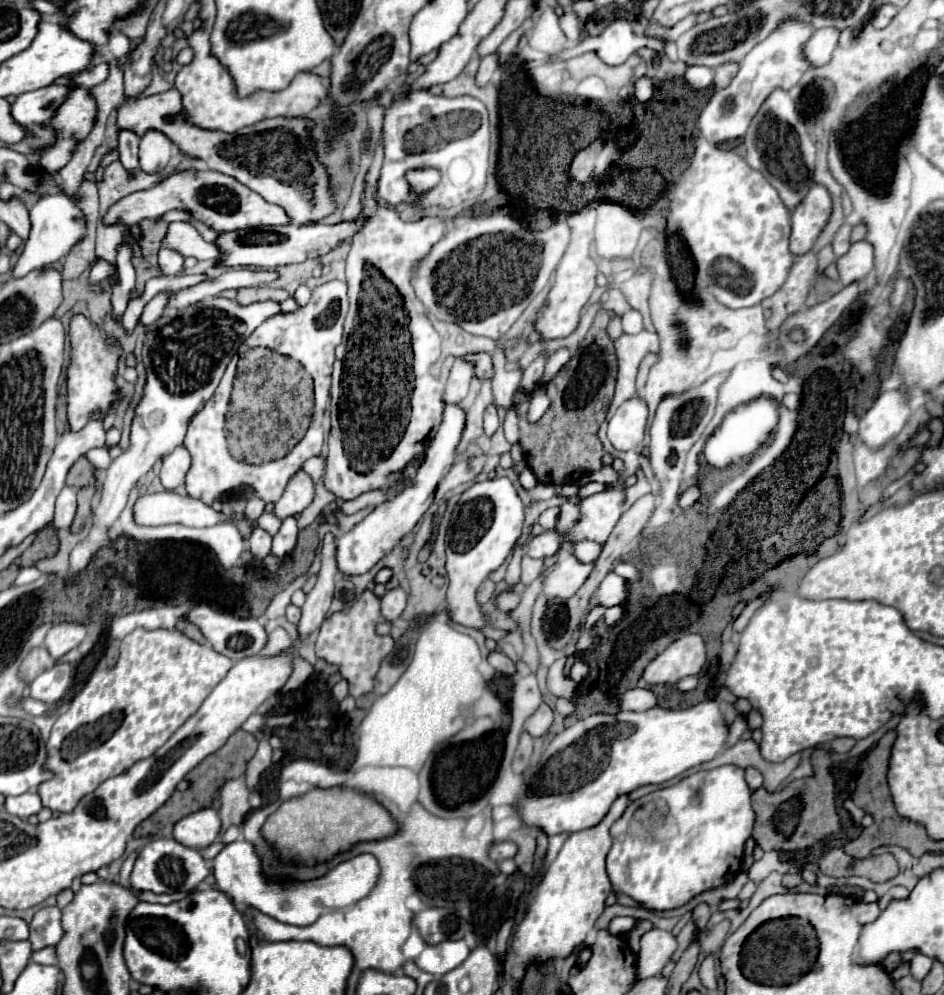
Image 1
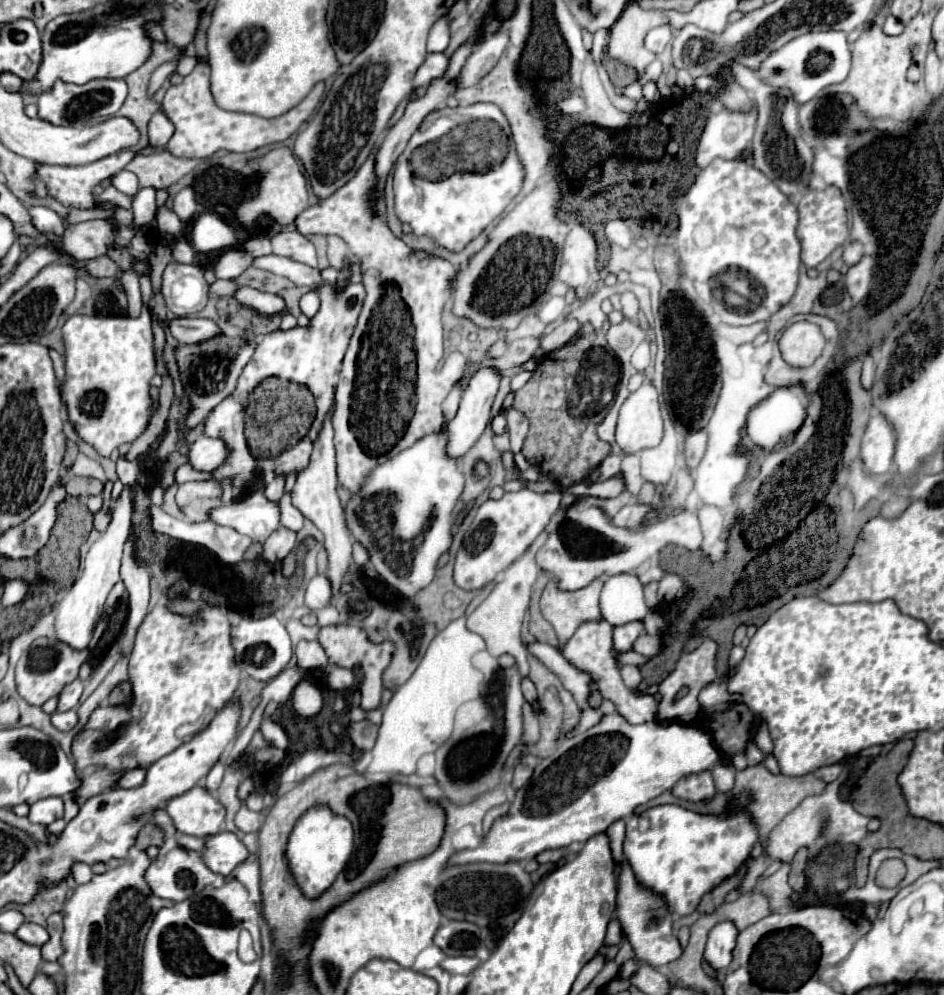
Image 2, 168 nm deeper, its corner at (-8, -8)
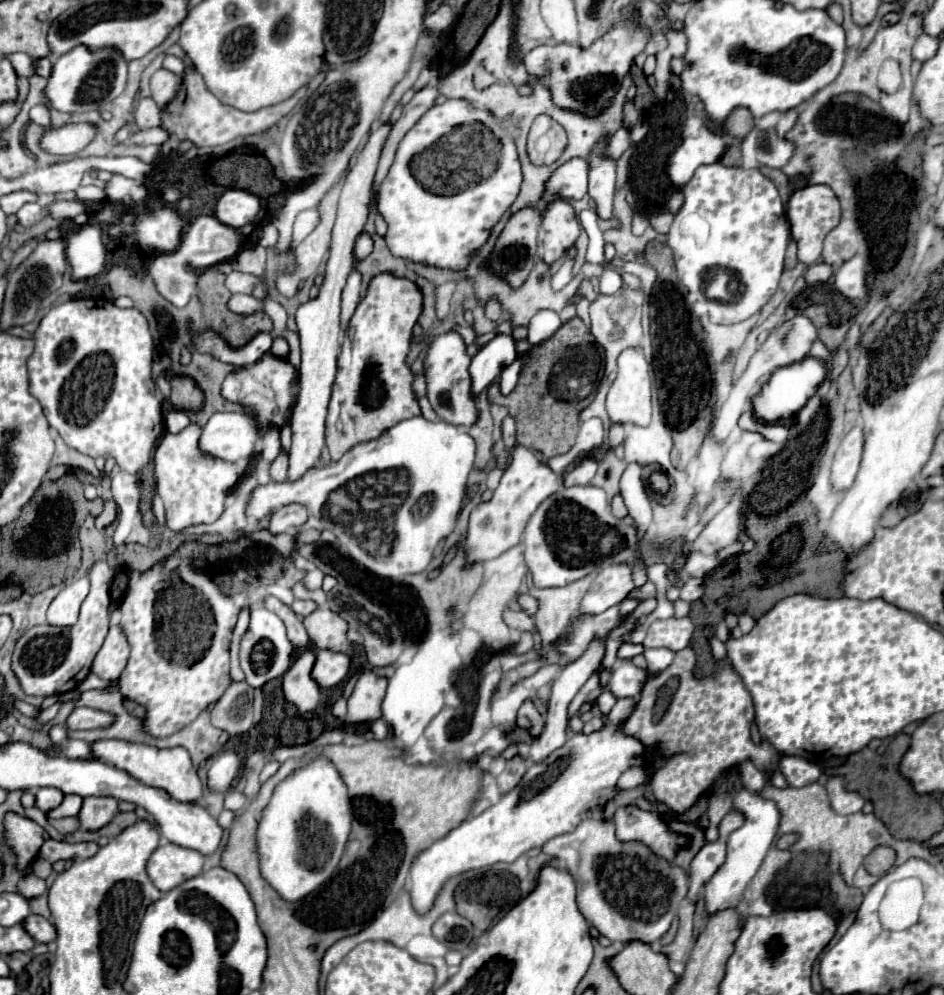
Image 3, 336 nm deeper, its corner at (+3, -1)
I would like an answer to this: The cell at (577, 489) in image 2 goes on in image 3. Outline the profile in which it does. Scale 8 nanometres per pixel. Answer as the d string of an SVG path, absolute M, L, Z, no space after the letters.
M610 425L610 431L608 431L608 439L610 439L610 443L608 443L608 449L614 449L618 443L622 443L624 441L624 425Z

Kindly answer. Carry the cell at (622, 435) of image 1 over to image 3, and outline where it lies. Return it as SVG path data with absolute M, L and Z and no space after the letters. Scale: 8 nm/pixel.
M624 349L618 357L618 373L610 387L606 409L612 419L612 423L636 423L636 425L648 425L650 413L652 413L652 401L650 401L650 375L648 375L648 363L644 359L642 349Z

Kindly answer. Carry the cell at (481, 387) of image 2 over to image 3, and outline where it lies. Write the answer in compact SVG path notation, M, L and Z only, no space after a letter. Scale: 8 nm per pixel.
M498 335L486 343L480 353L472 357L472 395L486 389L502 373L502 369L516 359L516 355L516 349L512 349L512 335Z

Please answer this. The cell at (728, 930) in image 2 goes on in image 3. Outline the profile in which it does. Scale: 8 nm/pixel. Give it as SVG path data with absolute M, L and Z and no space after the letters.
M742 789L738 795L732 799L732 809L744 813L744 825L736 829L728 841L726 841L726 859L720 865L720 869L712 875L712 879L704 885L704 899L706 899L706 909L708 913L716 913L728 907L736 907L742 901L742 895L746 891L748 881L754 877L758 867L762 865L770 845L774 843L780 827L780 809L774 801L764 799L756 793L750 793Z

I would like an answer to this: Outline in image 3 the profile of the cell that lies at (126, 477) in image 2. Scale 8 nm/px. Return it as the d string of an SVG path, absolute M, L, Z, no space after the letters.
M112 627L92 663L92 673L96 673L102 679L116 681L128 663L128 655L130 655L130 645L124 633L120 631L120 627Z

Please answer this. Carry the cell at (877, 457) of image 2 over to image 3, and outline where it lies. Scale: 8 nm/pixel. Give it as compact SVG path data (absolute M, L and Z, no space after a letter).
M854 427L842 439L832 463L832 473L830 473L830 483L834 491L846 491L852 487L860 467L860 459L862 459L862 445L864 445L862 427Z

